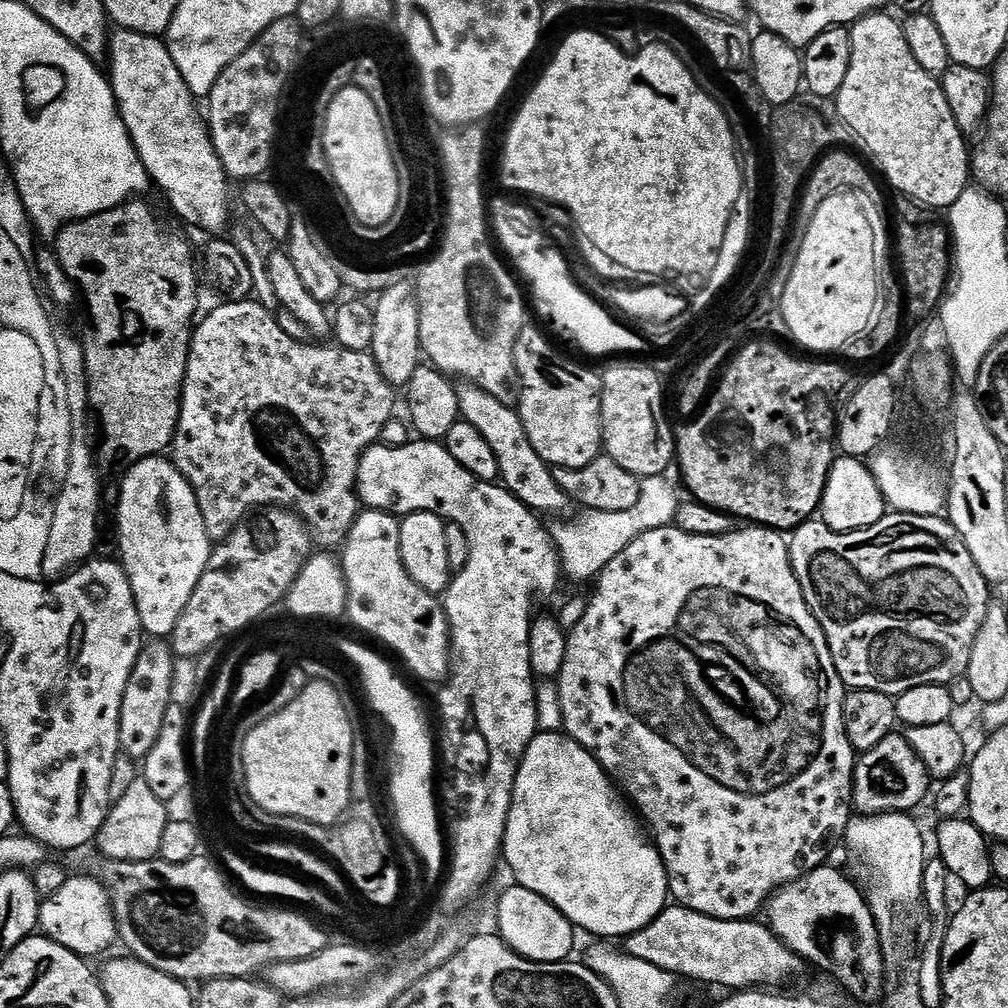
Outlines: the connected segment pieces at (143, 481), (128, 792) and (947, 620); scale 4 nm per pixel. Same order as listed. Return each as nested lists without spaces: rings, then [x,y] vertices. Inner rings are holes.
[[[163,455],[147,456],[145,460],[131,465],[123,476],[120,505],[116,508],[116,528],[120,531],[119,559],[132,587],[141,629],[149,637],[168,638],[178,626],[178,618],[182,618],[212,557],[214,544],[208,541],[210,529],[202,518],[202,510],[190,482],[176,469],[171,459]]]
[[[142,778],[136,781],[121,794],[115,797],[114,803],[109,807],[100,833],[96,835],[95,847],[100,847],[100,852],[108,862],[131,862],[133,860],[154,860],[160,855],[162,830],[168,825],[170,813],[167,812],[165,801],[160,800],[146,786]]]
[[[889,511],[874,526],[863,528],[857,532],[832,532],[819,519],[807,520],[805,524],[795,529],[790,536],[790,551],[792,553],[792,568],[796,571],[796,577],[800,583],[800,589],[808,608],[814,614],[814,618],[820,623],[820,629],[824,632],[826,652],[830,657],[830,664],[836,667],[836,672],[849,685],[852,690],[865,692],[882,692],[885,696],[897,697],[904,692],[904,680],[921,680],[924,684],[947,685],[956,675],[965,671],[968,659],[972,653],[972,641],[976,639],[976,633],[980,631],[980,623],[984,620],[984,613],[988,607],[989,597],[984,596],[985,581],[980,571],[974,566],[972,556],[966,550],[953,524],[940,516],[919,516],[918,514],[906,514],[905,512]],[[916,612],[928,612],[928,620],[924,620],[924,660],[920,660],[920,668],[916,672],[908,672],[908,664],[896,664],[896,660],[904,660],[900,652],[896,652],[896,644],[900,644],[900,632],[908,632],[908,620],[916,620]],[[936,660],[956,660],[956,664],[936,664]]]

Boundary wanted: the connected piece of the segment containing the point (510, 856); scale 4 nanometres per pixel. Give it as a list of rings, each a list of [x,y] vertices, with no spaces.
[[[560,730],[557,732],[538,731],[519,762],[516,779],[513,782],[512,805],[509,808],[508,821],[505,824],[502,860],[504,864],[508,863],[508,868],[512,871],[513,878],[516,879],[513,881],[519,887],[534,890],[534,894],[550,901],[581,933],[583,933],[582,931],[593,932],[593,937],[596,938],[618,938],[614,936],[625,938],[642,930],[665,909],[670,900],[668,872],[664,868],[664,860],[660,857],[660,851],[656,848],[655,843],[650,842],[637,813],[626,803],[625,797],[618,791],[612,777],[605,772],[595,756],[586,751],[571,736]]]

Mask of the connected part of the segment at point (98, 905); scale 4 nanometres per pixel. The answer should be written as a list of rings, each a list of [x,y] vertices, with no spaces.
[[[69,875],[58,894],[43,897],[38,928],[48,939],[58,942],[78,956],[103,957],[108,947],[118,940],[118,917],[113,909],[108,889],[92,876]]]

